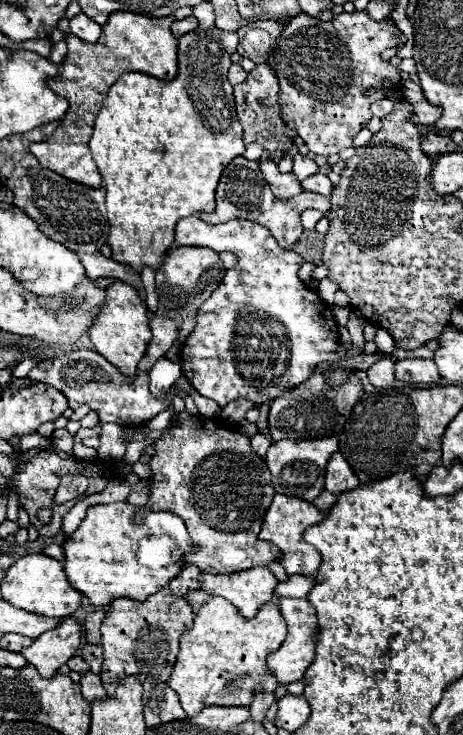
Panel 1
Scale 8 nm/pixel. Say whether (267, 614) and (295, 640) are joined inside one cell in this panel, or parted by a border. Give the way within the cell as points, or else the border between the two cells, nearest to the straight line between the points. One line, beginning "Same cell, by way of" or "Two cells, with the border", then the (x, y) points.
Two cells, with the border (277, 601), (282, 617), (285, 619), (285, 624), (287, 624), (287, 635), (280, 648), (268, 655), (266, 663), (267, 668), (279, 683)

